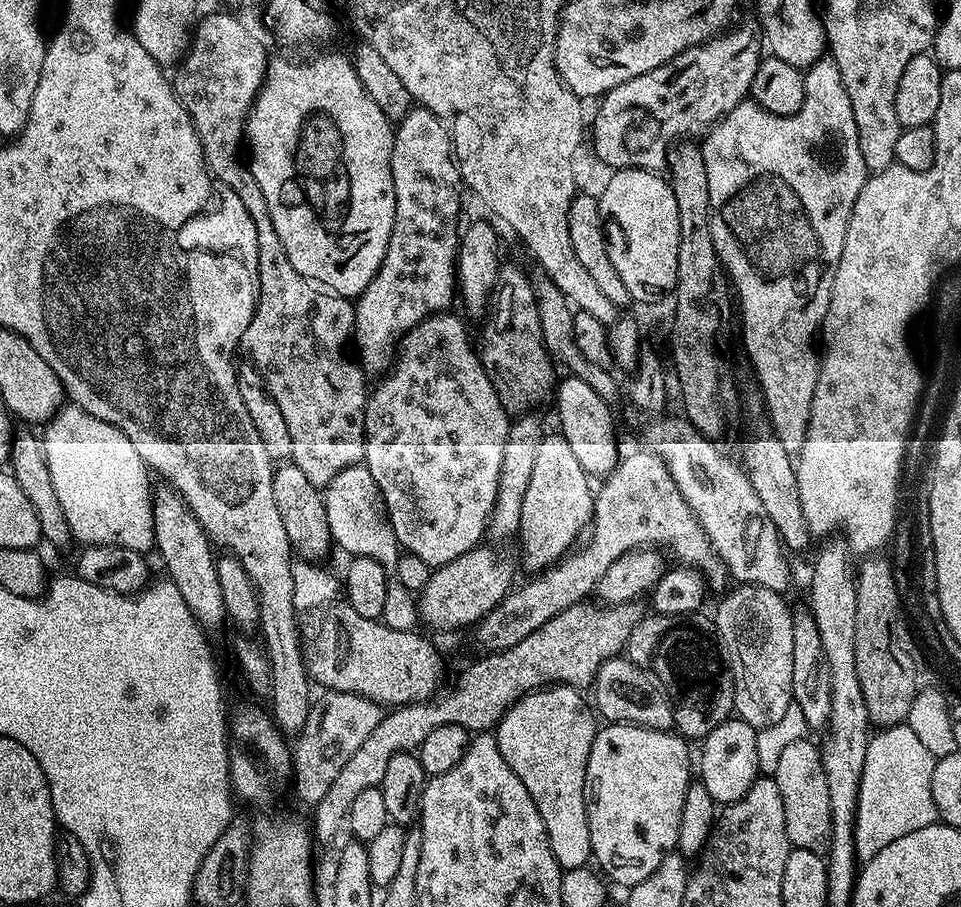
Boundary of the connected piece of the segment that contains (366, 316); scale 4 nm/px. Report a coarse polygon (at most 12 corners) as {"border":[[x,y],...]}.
{"border":[[394,131],[394,226],[354,304],[383,377],[400,339],[451,309],[462,181],[448,131]]}

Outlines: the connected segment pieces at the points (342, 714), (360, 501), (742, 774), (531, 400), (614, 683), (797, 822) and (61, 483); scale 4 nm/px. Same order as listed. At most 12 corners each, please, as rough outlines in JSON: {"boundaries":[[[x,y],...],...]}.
{"boundaries":[[[358,694],[315,697],[295,737],[294,792],[326,798],[385,709]],[[347,467],[324,490],[333,543],[388,575],[381,621],[413,631],[415,595],[373,475]],[[729,718],[699,745],[698,780],[717,805],[761,775],[757,729]],[[501,267],[478,355],[509,414],[558,376],[532,281]],[[623,655],[590,685],[614,724],[669,731],[672,699],[654,673]],[[811,739],[775,773],[792,848],[827,853],[830,786]],[[65,406],[43,429],[81,545],[153,551],[154,484],[122,430]]]}

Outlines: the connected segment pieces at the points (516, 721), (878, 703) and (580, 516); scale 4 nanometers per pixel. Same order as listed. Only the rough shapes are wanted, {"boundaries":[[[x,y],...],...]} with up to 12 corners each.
{"boundaries":[[[567,684],[494,729],[564,870],[593,859],[584,779],[597,717]],[[893,563],[856,576],[855,668],[869,721],[905,723],[919,645]],[[563,434],[538,442],[518,536],[532,574],[573,551],[594,488]]]}

